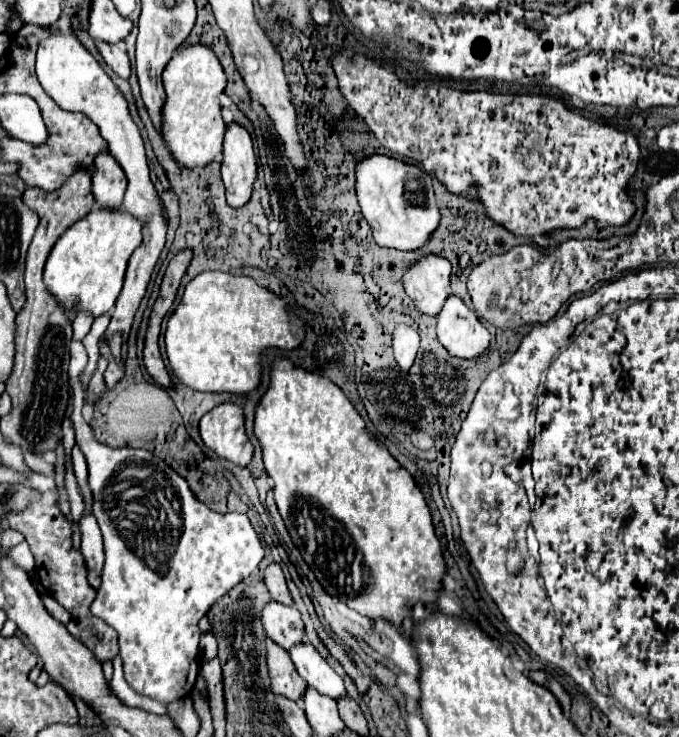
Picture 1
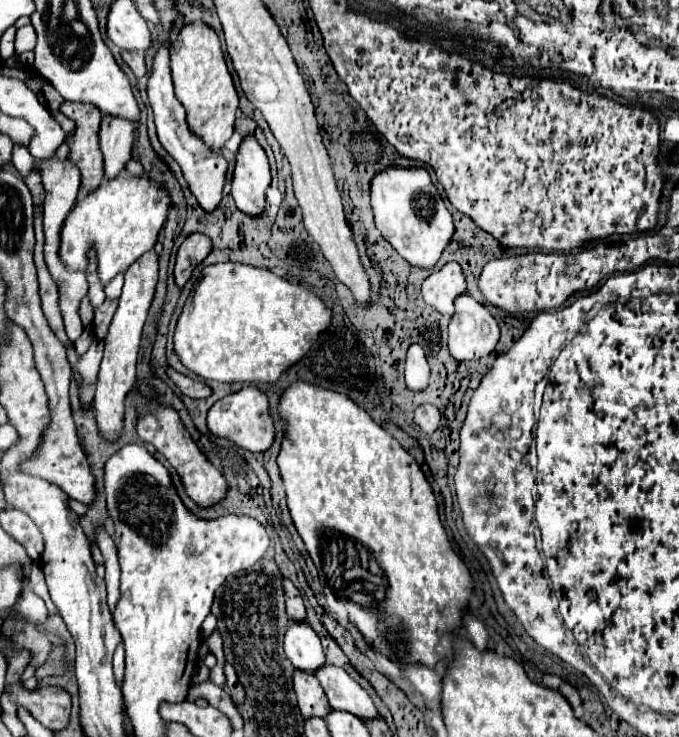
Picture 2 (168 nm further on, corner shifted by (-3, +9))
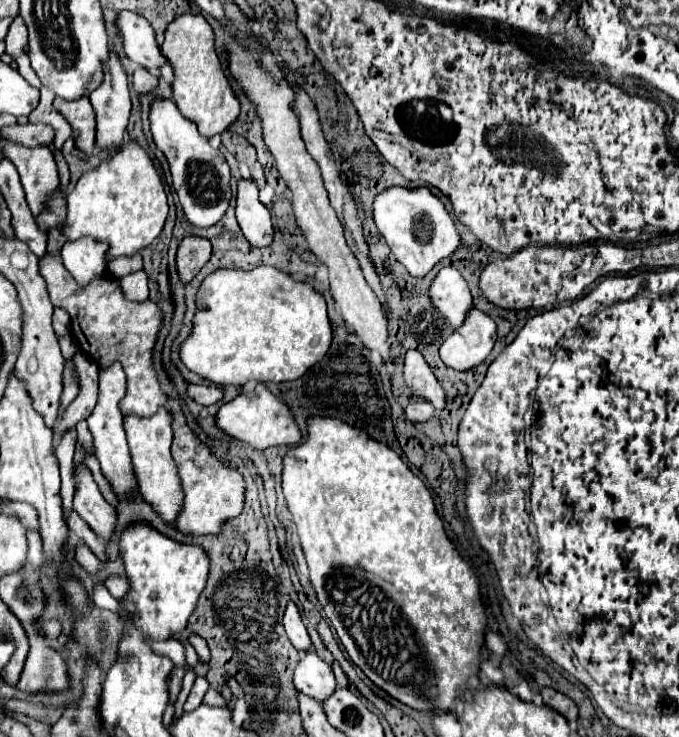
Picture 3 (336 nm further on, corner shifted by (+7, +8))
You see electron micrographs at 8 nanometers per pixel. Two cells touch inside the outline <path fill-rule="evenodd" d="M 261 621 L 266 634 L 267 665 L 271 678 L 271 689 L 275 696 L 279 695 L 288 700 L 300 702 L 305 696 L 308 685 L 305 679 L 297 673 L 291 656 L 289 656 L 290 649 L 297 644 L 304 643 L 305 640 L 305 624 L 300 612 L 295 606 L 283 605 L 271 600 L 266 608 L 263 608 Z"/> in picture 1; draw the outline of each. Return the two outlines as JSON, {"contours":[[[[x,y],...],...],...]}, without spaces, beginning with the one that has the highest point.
{"contours":[[[[272,601],[263,608],[261,621],[266,638],[290,652],[297,644],[304,643],[305,624],[295,606],[288,606]]],[[[266,638],[266,645],[267,665],[273,693],[275,696],[283,696],[291,701],[302,701],[308,685],[297,673],[289,652],[284,652],[283,648],[279,648],[279,645],[274,644],[269,638]]]]}

